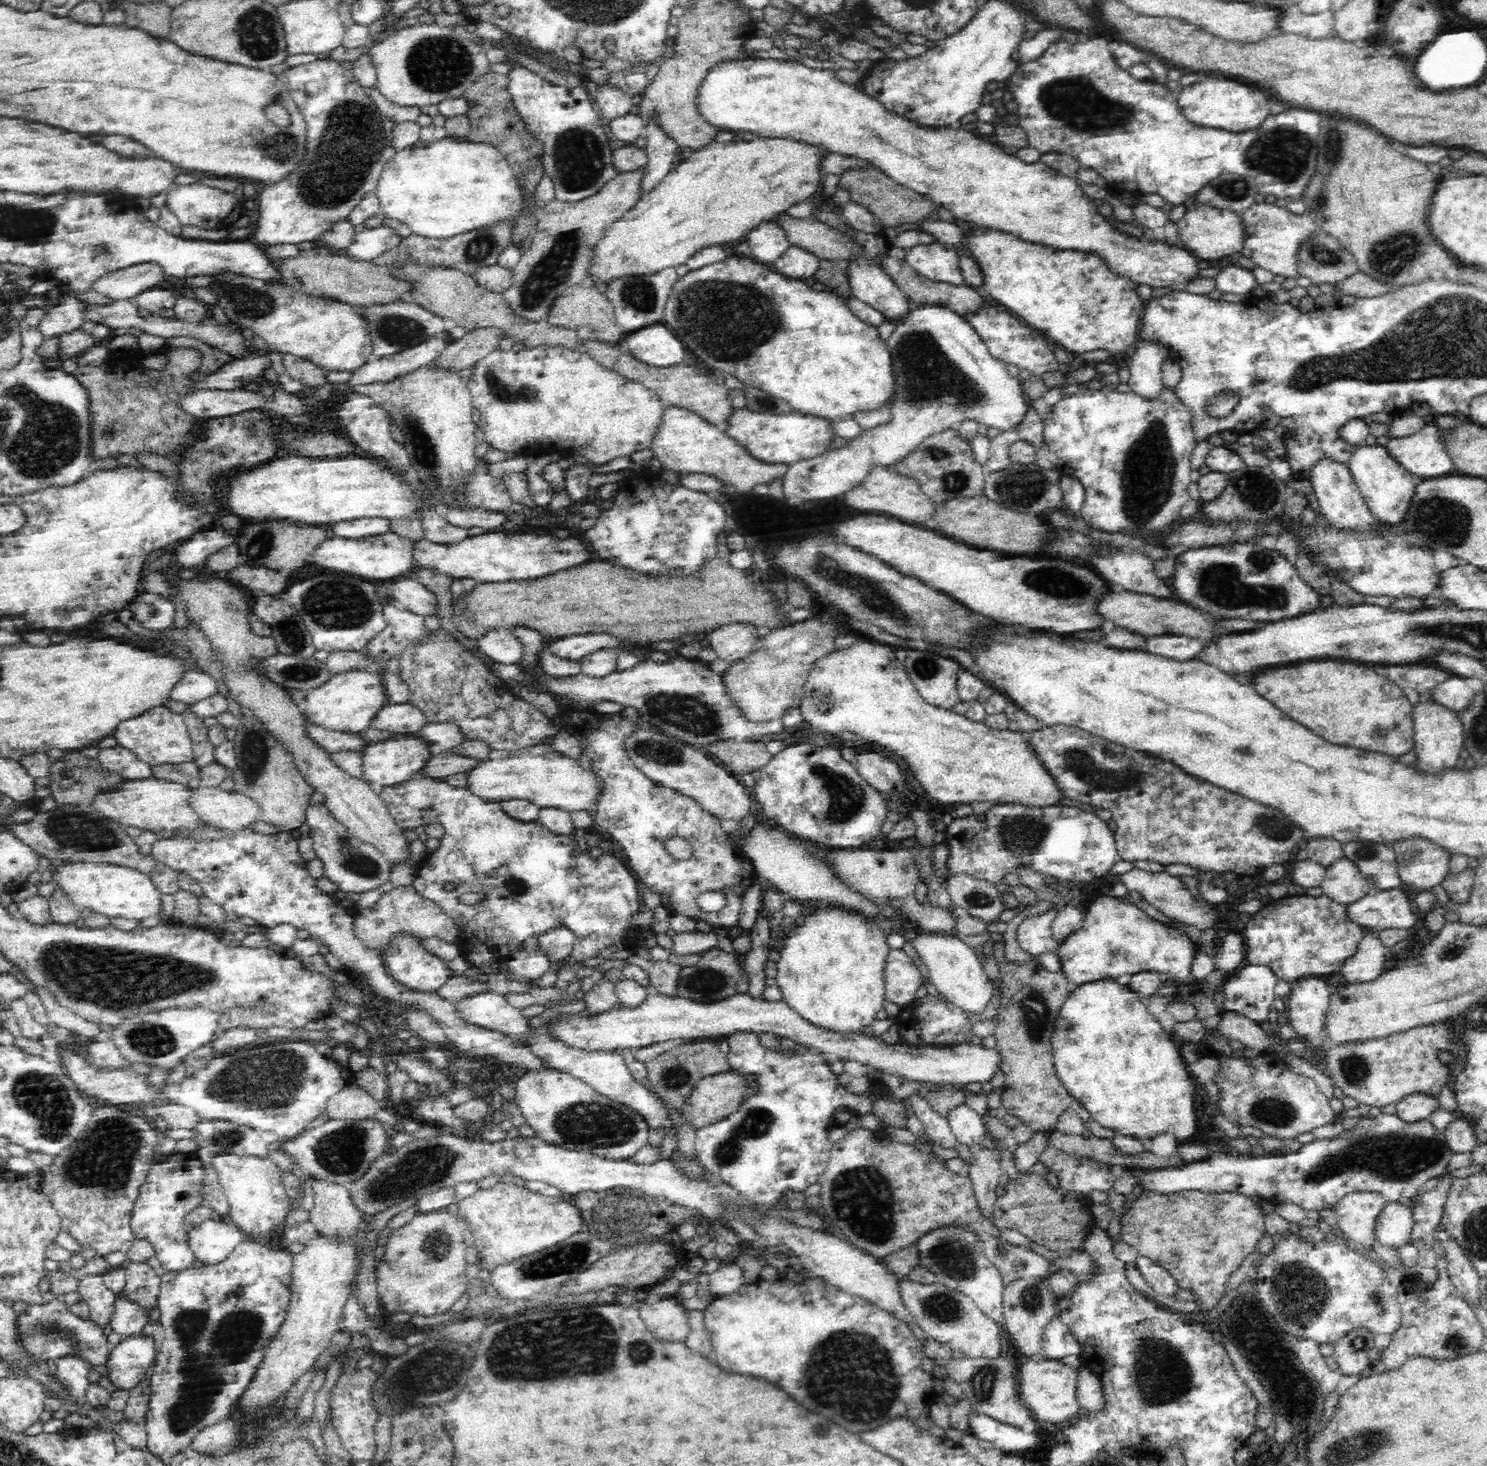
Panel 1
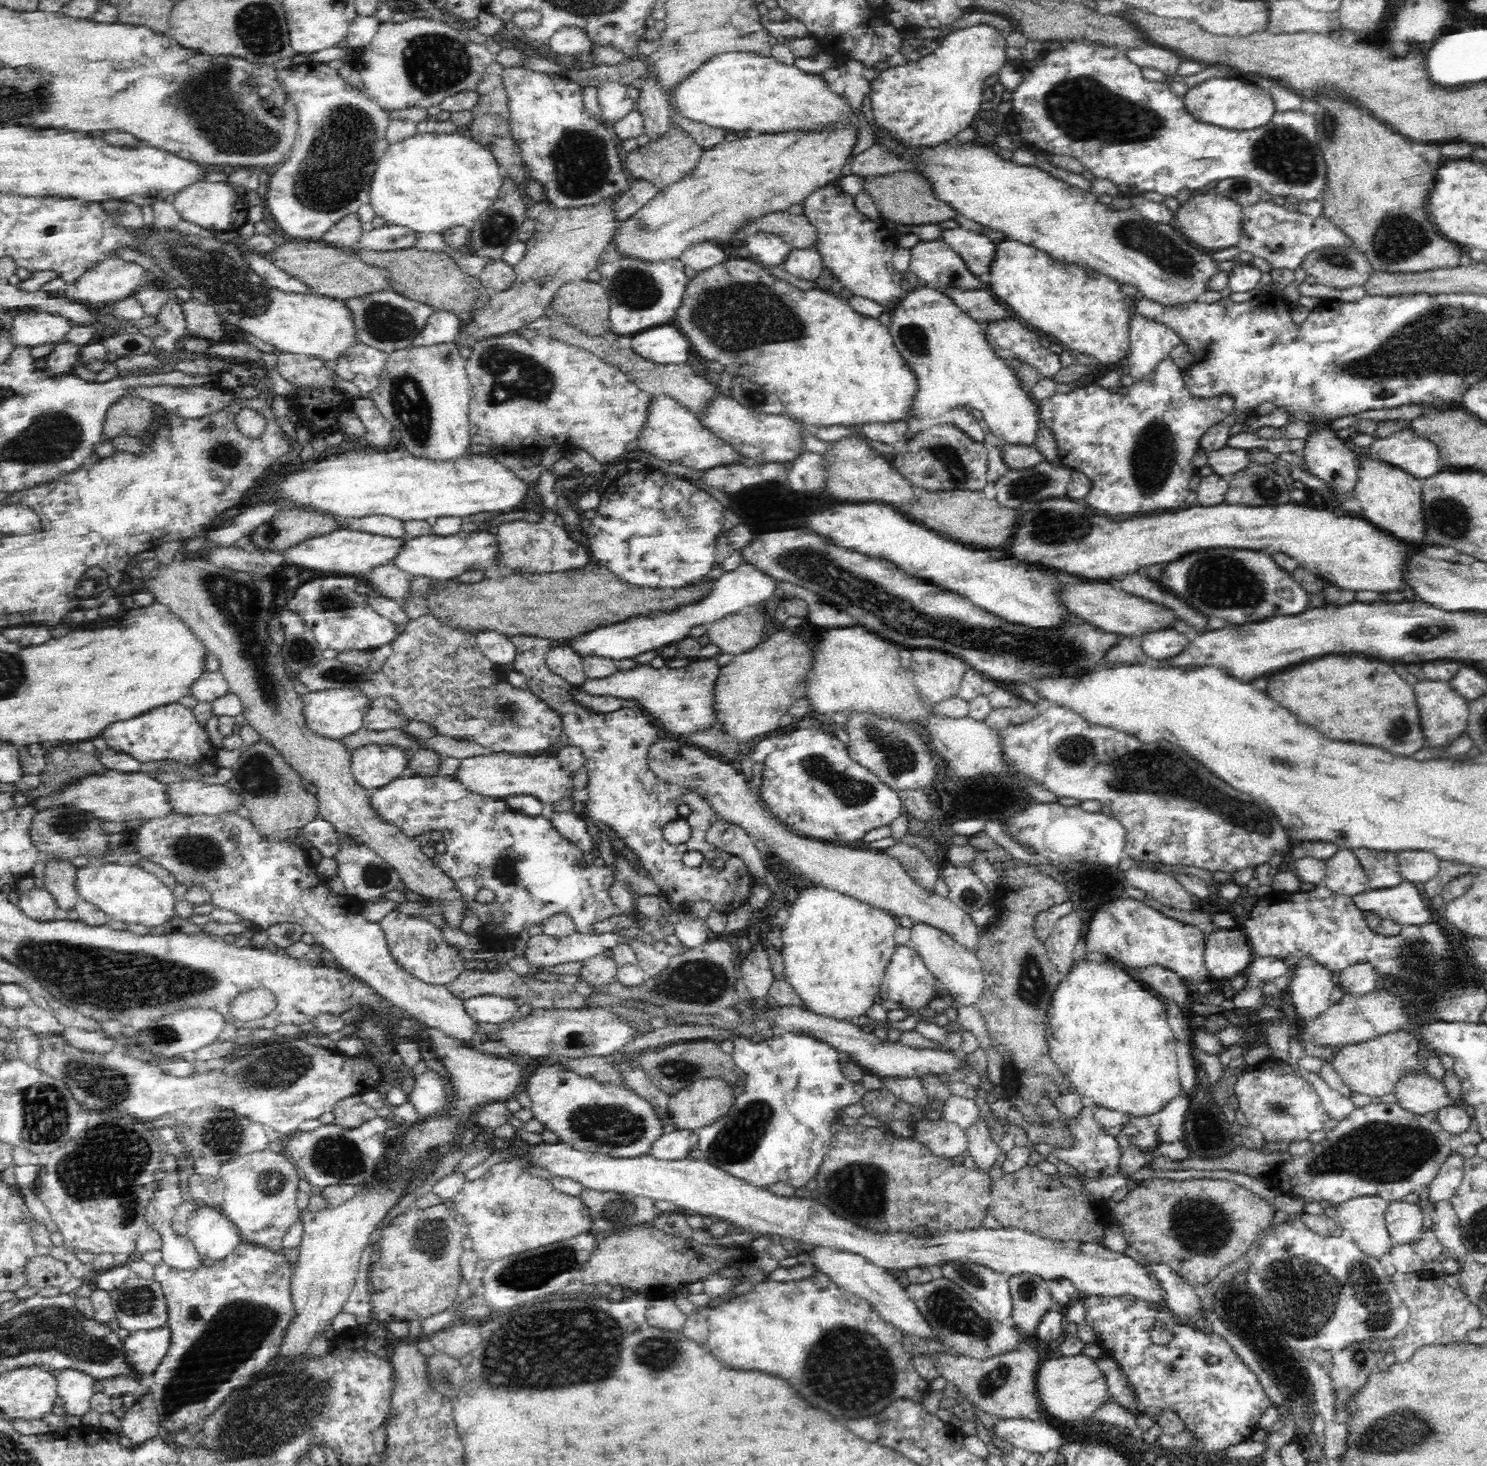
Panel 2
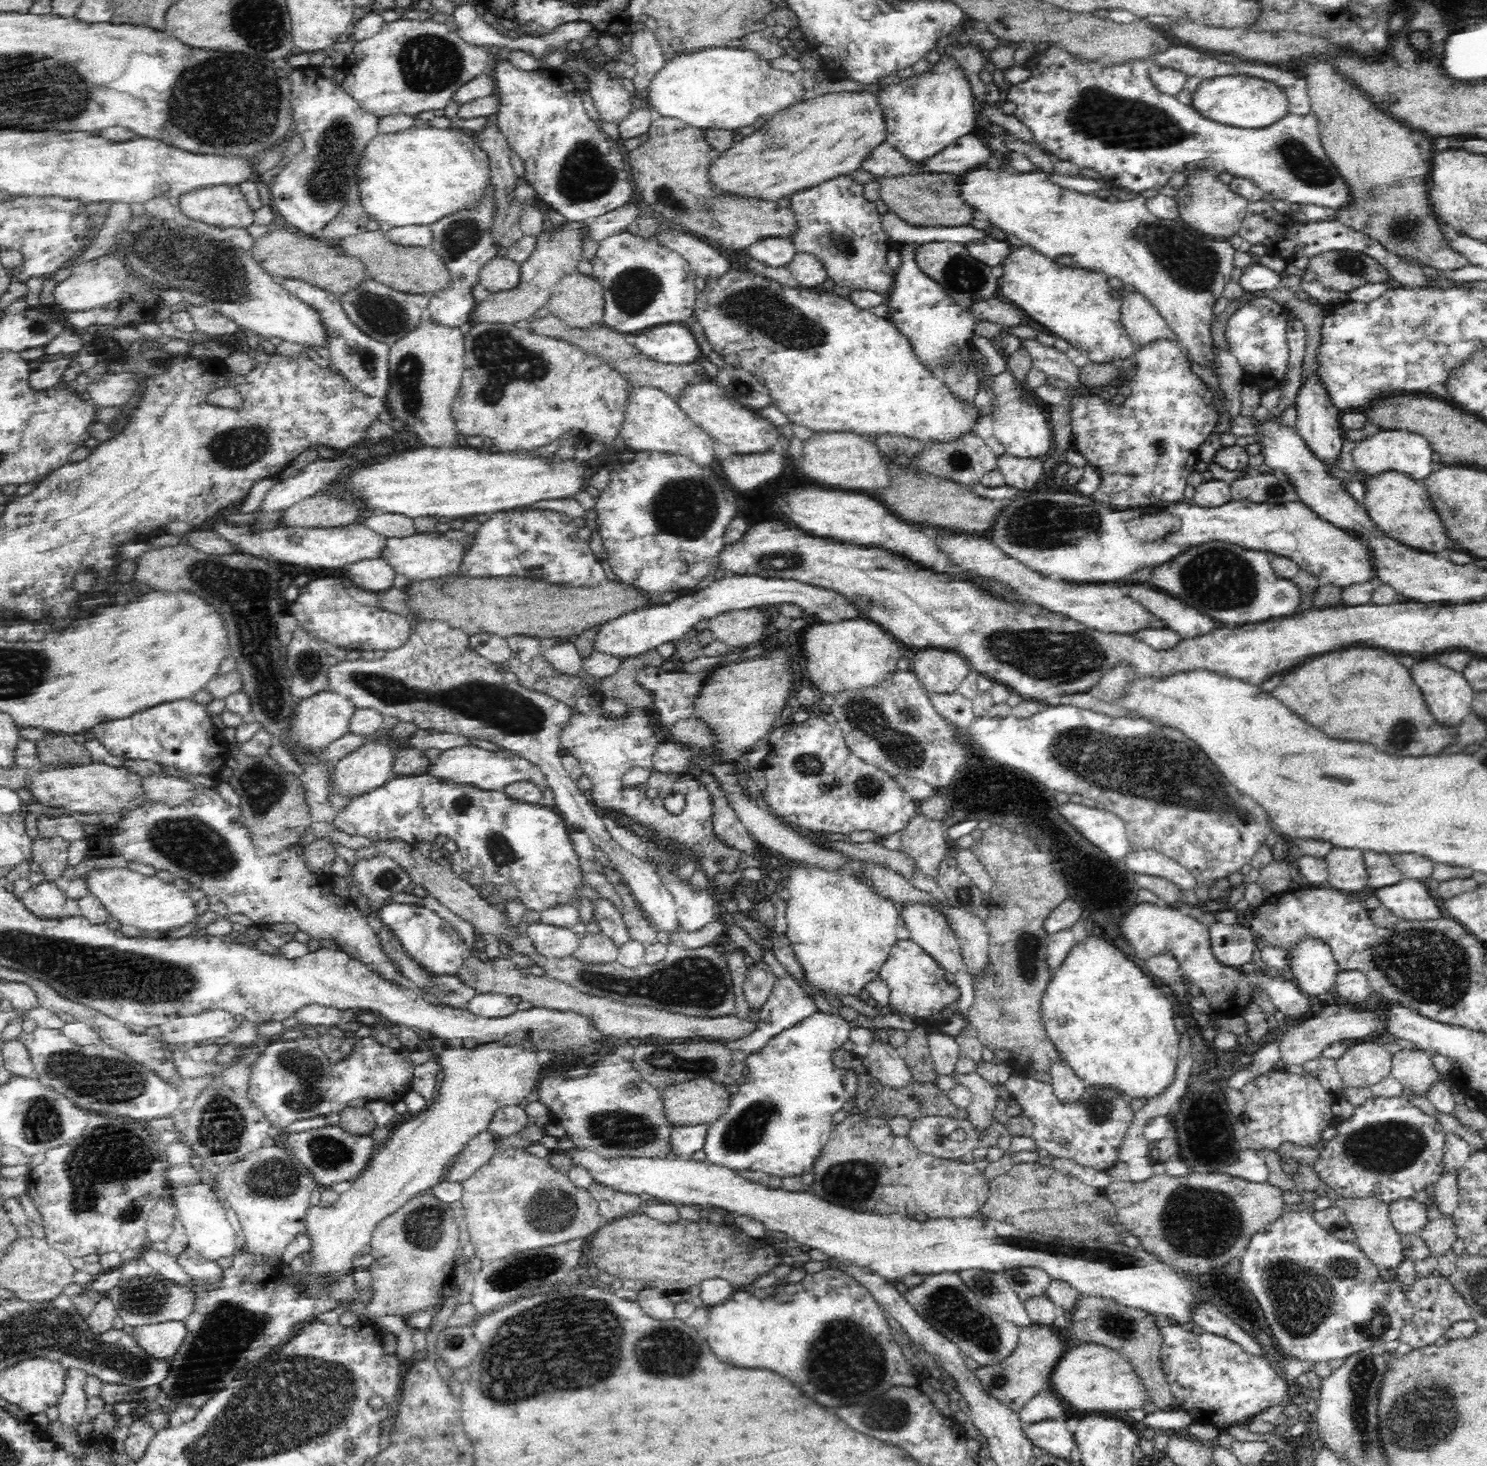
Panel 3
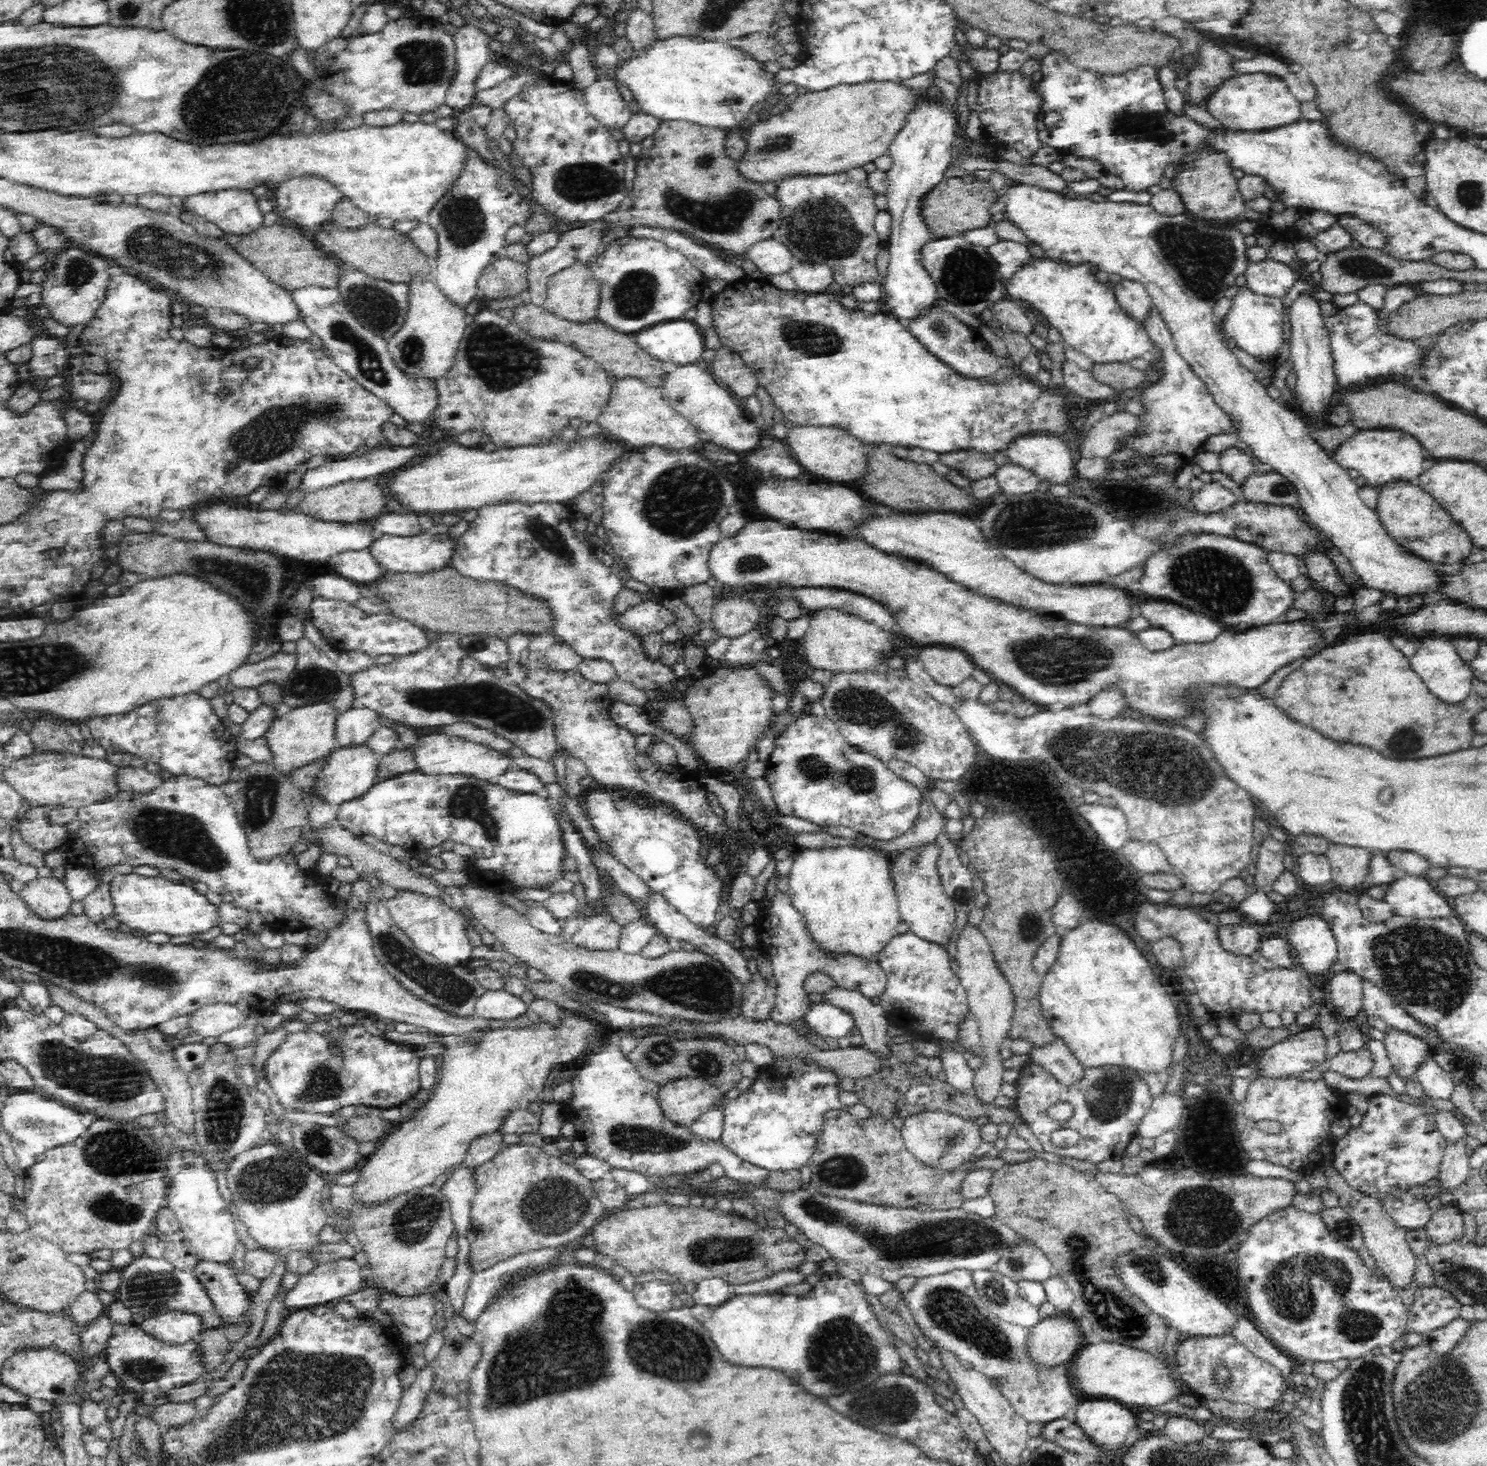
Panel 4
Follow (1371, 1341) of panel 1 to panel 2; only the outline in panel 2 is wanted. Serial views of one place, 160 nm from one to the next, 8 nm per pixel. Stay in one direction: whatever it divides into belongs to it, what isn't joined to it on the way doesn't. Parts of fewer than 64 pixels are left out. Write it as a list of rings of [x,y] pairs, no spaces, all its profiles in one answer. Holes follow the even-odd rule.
[[[1370,1342],[1353,1345],[1332,1357],[1333,1367],[1329,1370],[1332,1378],[1332,1393],[1335,1401],[1335,1420],[1350,1426],[1350,1418],[1356,1408],[1356,1394],[1369,1382],[1372,1374],[1381,1372],[1381,1356],[1370,1350]]]

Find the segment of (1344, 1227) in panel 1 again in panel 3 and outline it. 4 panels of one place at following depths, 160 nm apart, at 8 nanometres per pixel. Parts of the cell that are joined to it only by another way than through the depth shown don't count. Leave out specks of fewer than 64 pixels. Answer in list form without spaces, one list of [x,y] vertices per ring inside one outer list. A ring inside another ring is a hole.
[[[1338,1195],[1334,1207],[1344,1211],[1344,1215],[1350,1221],[1354,1234],[1356,1235],[1356,1243],[1359,1250],[1363,1252],[1376,1267],[1382,1267],[1390,1270],[1397,1270],[1400,1264],[1406,1260],[1404,1255],[1404,1246],[1400,1241],[1400,1232],[1398,1232],[1392,1224],[1389,1215],[1389,1203],[1375,1198],[1352,1198],[1344,1195]]]

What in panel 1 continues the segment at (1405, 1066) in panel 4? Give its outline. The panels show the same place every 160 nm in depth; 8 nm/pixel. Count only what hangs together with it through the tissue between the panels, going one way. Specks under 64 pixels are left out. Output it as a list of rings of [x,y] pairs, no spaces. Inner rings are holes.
[[[1414,1091],[1406,1093],[1395,1102],[1398,1116],[1406,1122],[1426,1120],[1440,1108],[1438,1098],[1430,1093]]]

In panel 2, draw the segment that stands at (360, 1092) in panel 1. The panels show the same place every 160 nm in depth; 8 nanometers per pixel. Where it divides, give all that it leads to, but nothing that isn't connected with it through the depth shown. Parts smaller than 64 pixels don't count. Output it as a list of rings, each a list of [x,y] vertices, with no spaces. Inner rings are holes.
[[[361,1095],[340,1100],[334,1106],[333,1114],[338,1126],[346,1129],[358,1128],[361,1124],[377,1118],[379,1112],[362,1101]]]

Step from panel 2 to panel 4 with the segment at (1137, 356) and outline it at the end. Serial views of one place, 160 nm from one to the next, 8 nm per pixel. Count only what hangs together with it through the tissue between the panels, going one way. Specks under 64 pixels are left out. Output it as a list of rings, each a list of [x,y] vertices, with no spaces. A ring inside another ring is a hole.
[[[1122,277],[1122,280],[1111,284],[1115,297],[1120,303],[1120,307],[1142,322],[1146,313],[1152,308],[1153,302],[1145,289],[1145,286],[1136,280]]]

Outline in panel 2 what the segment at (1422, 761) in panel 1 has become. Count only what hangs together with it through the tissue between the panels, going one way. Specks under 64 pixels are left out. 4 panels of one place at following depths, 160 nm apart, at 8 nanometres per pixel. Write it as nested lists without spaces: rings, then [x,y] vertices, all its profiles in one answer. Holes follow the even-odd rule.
[[[1418,679],[1414,684],[1414,697],[1420,709],[1420,721],[1426,735],[1427,746],[1443,747],[1466,731],[1469,700],[1452,686],[1449,680]]]

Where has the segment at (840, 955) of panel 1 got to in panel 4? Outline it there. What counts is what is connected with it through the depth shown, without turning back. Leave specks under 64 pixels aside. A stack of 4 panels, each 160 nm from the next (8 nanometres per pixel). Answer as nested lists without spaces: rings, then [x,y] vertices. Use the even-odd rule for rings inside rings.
[[[838,846],[838,848],[808,848],[802,850],[792,866],[792,870],[789,873],[789,894],[793,901],[793,906],[796,908],[808,921],[808,929],[810,933],[816,937],[816,941],[828,949],[828,951],[834,951],[834,953],[848,952],[854,953],[854,955],[862,955],[864,957],[876,958],[877,954],[886,946],[889,940],[897,934],[894,930],[898,923],[901,921],[899,914],[899,905],[896,897],[896,890],[894,889],[894,883],[891,878],[891,860],[892,855],[886,854],[882,850],[877,850],[873,846]]]

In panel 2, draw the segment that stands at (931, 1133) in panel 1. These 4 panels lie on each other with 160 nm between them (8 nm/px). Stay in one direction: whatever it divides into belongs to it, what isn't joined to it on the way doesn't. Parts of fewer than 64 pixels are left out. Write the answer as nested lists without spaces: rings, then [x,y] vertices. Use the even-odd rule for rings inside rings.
[[[879,1075],[884,1089],[889,1090],[898,1098],[912,1104],[917,1104],[927,1112],[928,1119],[942,1118],[943,1115],[928,1111],[927,1096],[924,1094],[919,1077],[902,1077],[900,1075]]]

